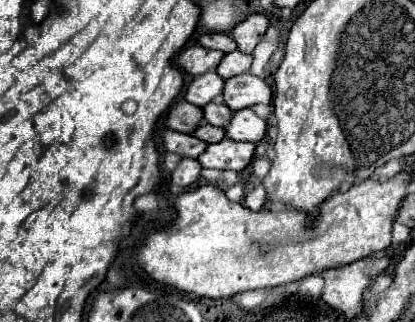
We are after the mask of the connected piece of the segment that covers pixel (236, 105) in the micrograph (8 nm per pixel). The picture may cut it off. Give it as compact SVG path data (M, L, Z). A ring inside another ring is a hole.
M245 73L237 75L233 79L225 81L225 91L223 91L223 101L231 111L241 111L245 107L253 107L257 103L271 103L271 87L267 81Z

